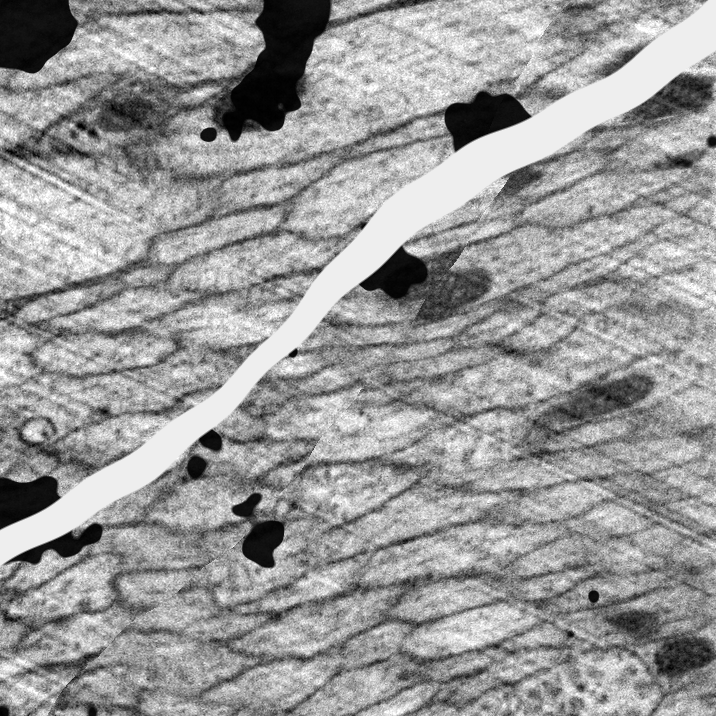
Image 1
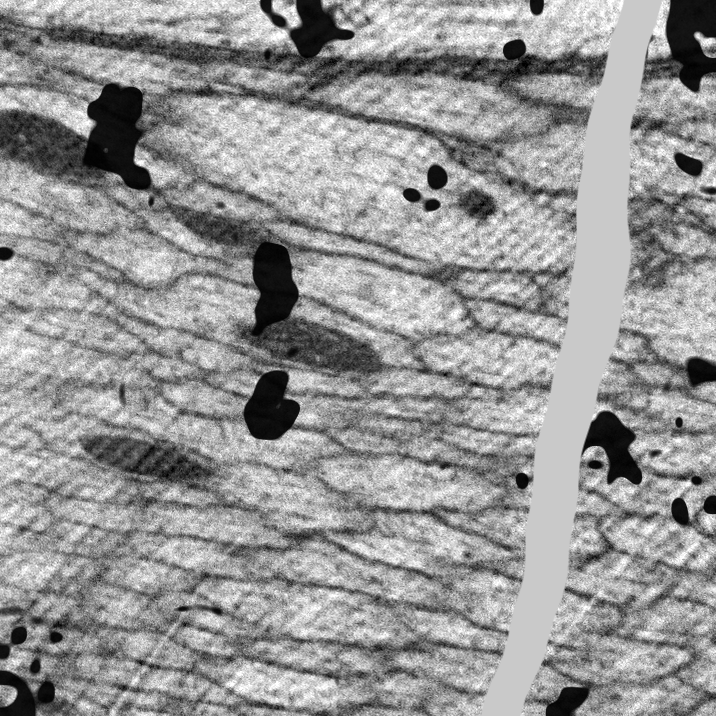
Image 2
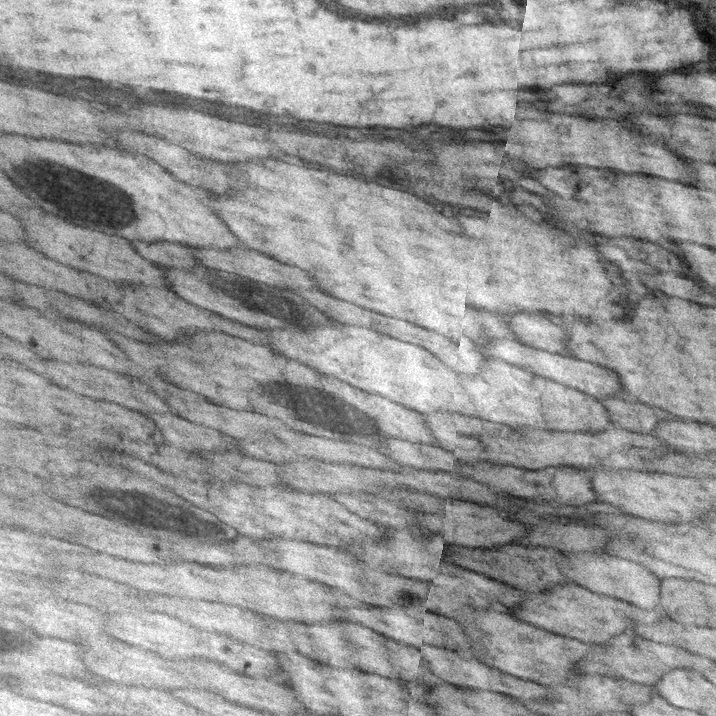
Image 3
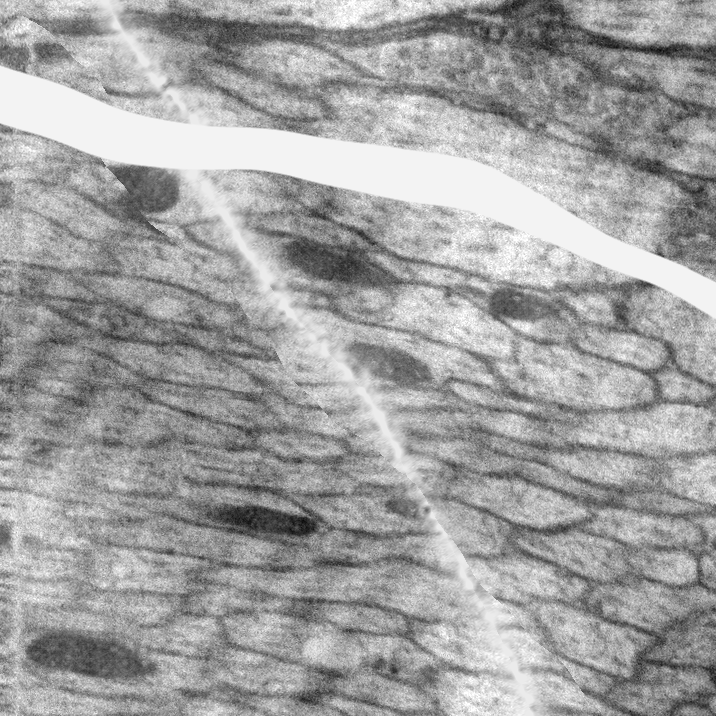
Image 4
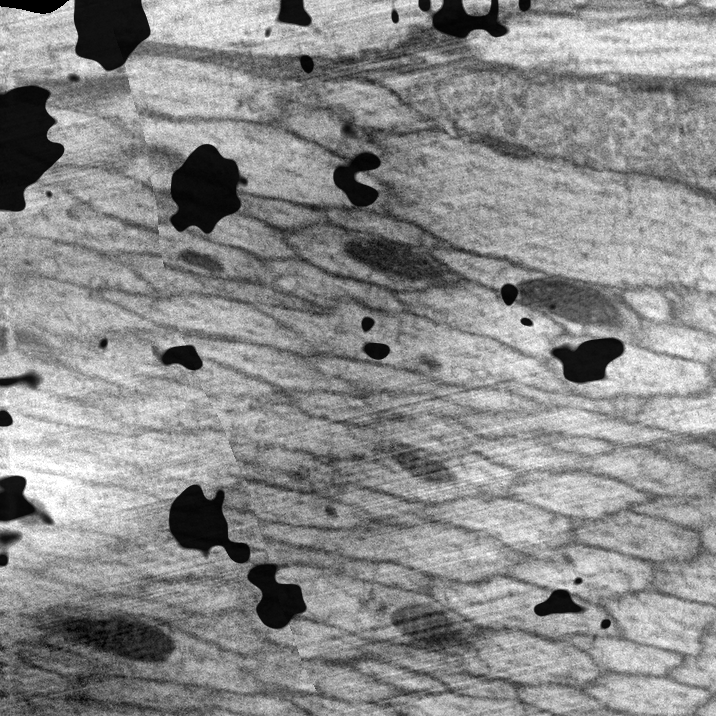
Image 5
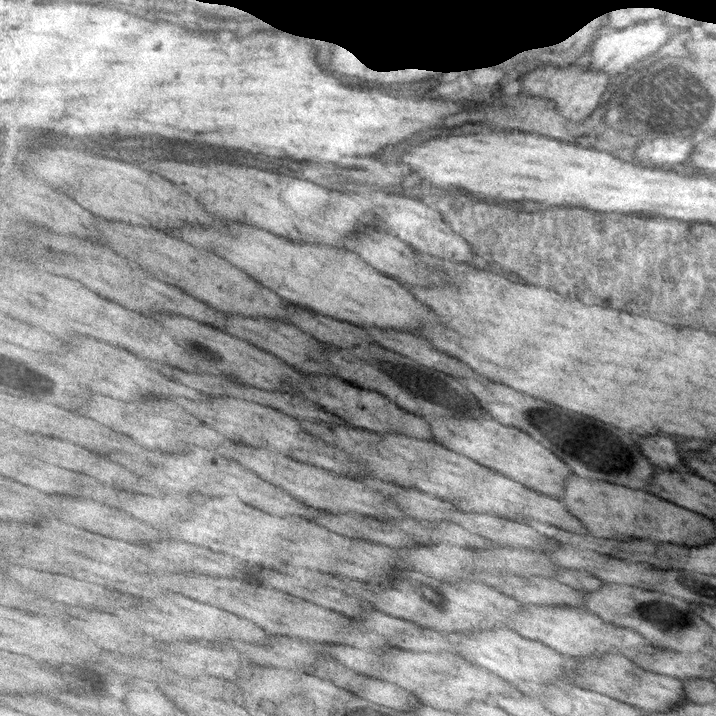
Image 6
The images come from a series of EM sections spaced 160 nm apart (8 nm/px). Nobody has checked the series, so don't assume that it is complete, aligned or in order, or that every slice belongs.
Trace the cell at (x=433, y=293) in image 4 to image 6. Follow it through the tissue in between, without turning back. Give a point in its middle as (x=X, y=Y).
(x=512, y=453)

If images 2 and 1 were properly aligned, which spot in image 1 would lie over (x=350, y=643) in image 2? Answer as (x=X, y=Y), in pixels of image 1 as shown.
(x=358, y=614)

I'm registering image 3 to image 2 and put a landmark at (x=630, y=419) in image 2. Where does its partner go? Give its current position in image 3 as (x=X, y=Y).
(x=564, y=445)

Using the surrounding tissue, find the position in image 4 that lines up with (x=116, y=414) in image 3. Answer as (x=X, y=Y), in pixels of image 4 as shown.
(x=176, y=418)

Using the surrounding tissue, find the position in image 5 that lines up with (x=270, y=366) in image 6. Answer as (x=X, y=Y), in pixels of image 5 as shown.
(x=284, y=272)

